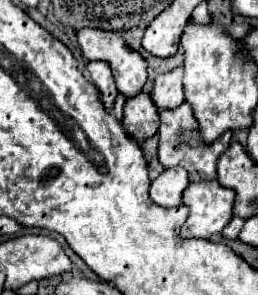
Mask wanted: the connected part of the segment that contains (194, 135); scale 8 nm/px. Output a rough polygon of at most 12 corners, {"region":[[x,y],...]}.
{"region":[[190,104],[160,112],[158,160],[182,166],[190,182],[216,178],[230,146],[224,132],[210,148],[198,140]]}

